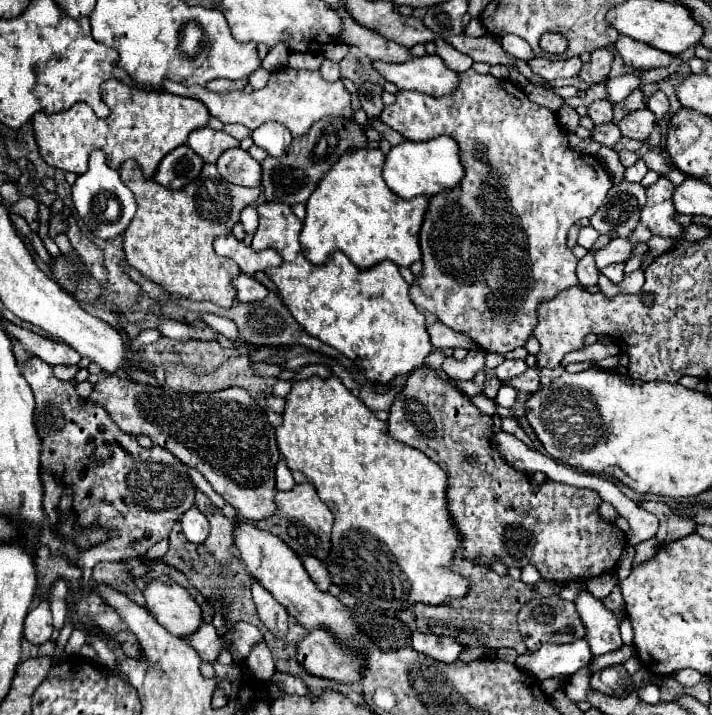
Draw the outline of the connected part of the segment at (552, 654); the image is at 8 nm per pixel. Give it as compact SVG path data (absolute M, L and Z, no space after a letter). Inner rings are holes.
M580 639L572 643L562 643L562 645L548 643L540 647L536 653L520 655L516 665L522 671L528 671L536 679L544 681L558 675L572 675L580 667L588 665L590 661L592 661L592 655L588 651L588 643L586 639Z

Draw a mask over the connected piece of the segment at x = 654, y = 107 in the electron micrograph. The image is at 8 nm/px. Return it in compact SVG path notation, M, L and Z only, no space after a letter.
M656 91L654 95L648 97L646 105L650 107L650 111L658 117L658 119L666 119L668 115L668 97L662 91Z

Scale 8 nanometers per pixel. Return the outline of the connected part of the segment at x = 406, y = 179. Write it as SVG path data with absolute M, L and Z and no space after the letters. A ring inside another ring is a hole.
M436 137L430 141L402 141L400 145L392 147L386 155L382 177L386 185L400 197L412 199L416 195L432 197L444 189L458 187L462 179L462 165L456 151L456 141L448 137Z

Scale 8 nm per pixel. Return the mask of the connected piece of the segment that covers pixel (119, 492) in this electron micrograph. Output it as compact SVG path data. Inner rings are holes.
M30 357L22 369L24 379L28 381L34 397L36 397L36 411L34 411L34 425L40 435L40 463L60 479L62 483L74 489L74 503L72 509L80 517L84 525L92 521L102 523L110 529L110 541L102 543L102 547L92 547L90 551L80 551L78 567L84 569L84 585L92 583L92 567L100 561L124 561L128 557L144 555L152 545L160 539L168 537L172 525L180 521L180 517L194 505L196 487L188 475L188 467L176 459L164 447L150 447L144 449L138 445L134 435L120 431L120 427L110 419L104 407L82 399L70 381L62 381L52 373L52 367L38 357Z

